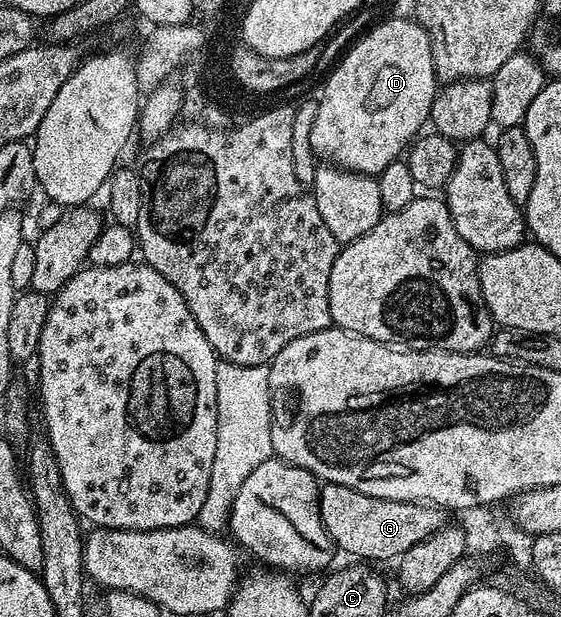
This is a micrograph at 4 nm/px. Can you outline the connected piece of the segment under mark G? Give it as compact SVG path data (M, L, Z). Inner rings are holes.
M324 484L319 491L319 514L321 515L321 523L325 527L325 531L331 537L334 548L336 550L344 549L347 553L352 553L352 558L362 559L367 563L375 563L371 561L387 561L398 559L403 556L405 551L409 551L409 547L413 547L413 543L421 543L421 539L425 539L440 529L445 523L444 510L418 501L390 501L389 499L377 499L365 495L356 489L350 489L344 485Z

